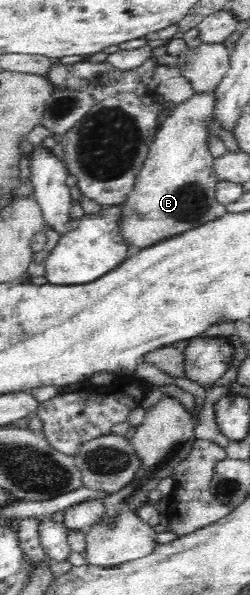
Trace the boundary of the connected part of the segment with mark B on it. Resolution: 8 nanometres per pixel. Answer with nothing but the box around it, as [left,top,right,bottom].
[122,89,226,249]

